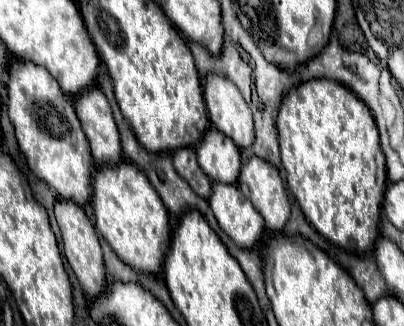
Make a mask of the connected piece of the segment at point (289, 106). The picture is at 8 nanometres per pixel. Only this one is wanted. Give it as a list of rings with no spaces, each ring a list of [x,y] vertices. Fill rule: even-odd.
[[[307,80],[283,98],[277,116],[277,130],[281,162],[287,172],[287,186],[299,202],[309,224],[323,238],[351,254],[373,252],[379,236],[379,210],[387,184],[387,166],[379,144],[379,130],[363,100],[335,80]]]

